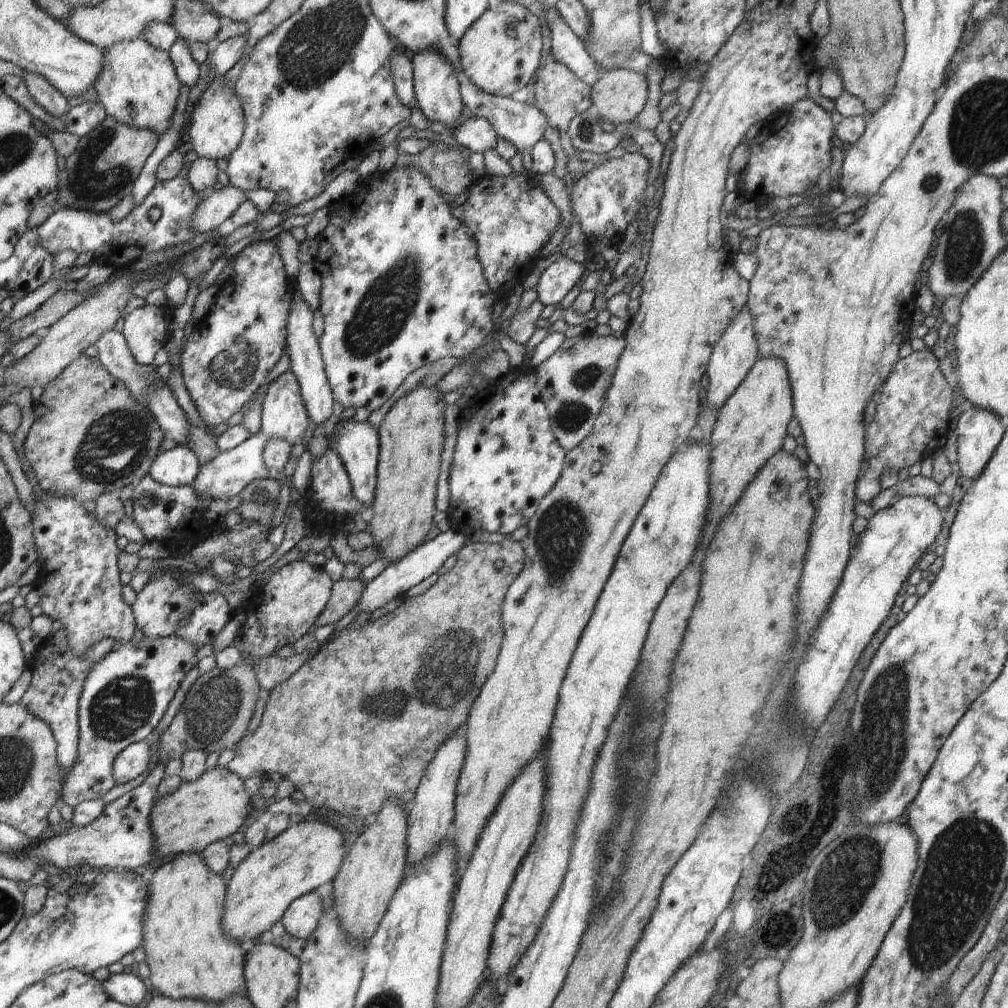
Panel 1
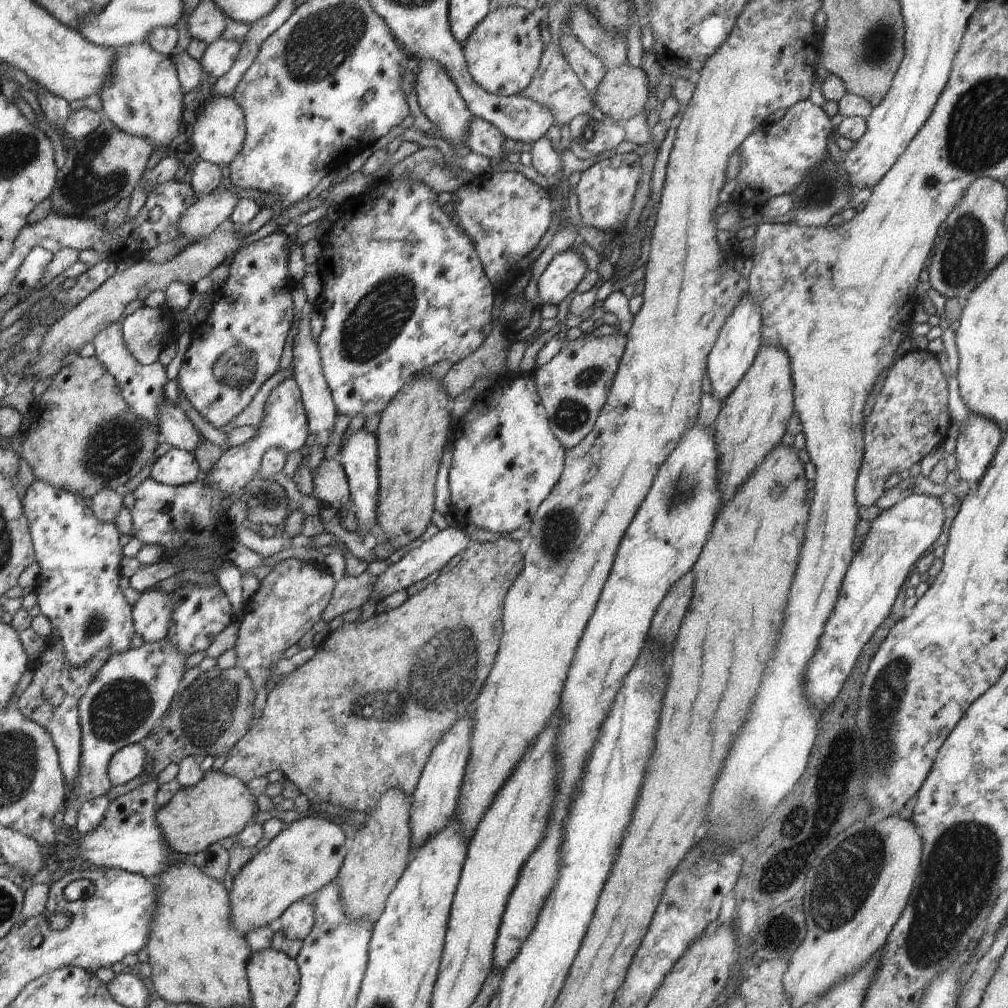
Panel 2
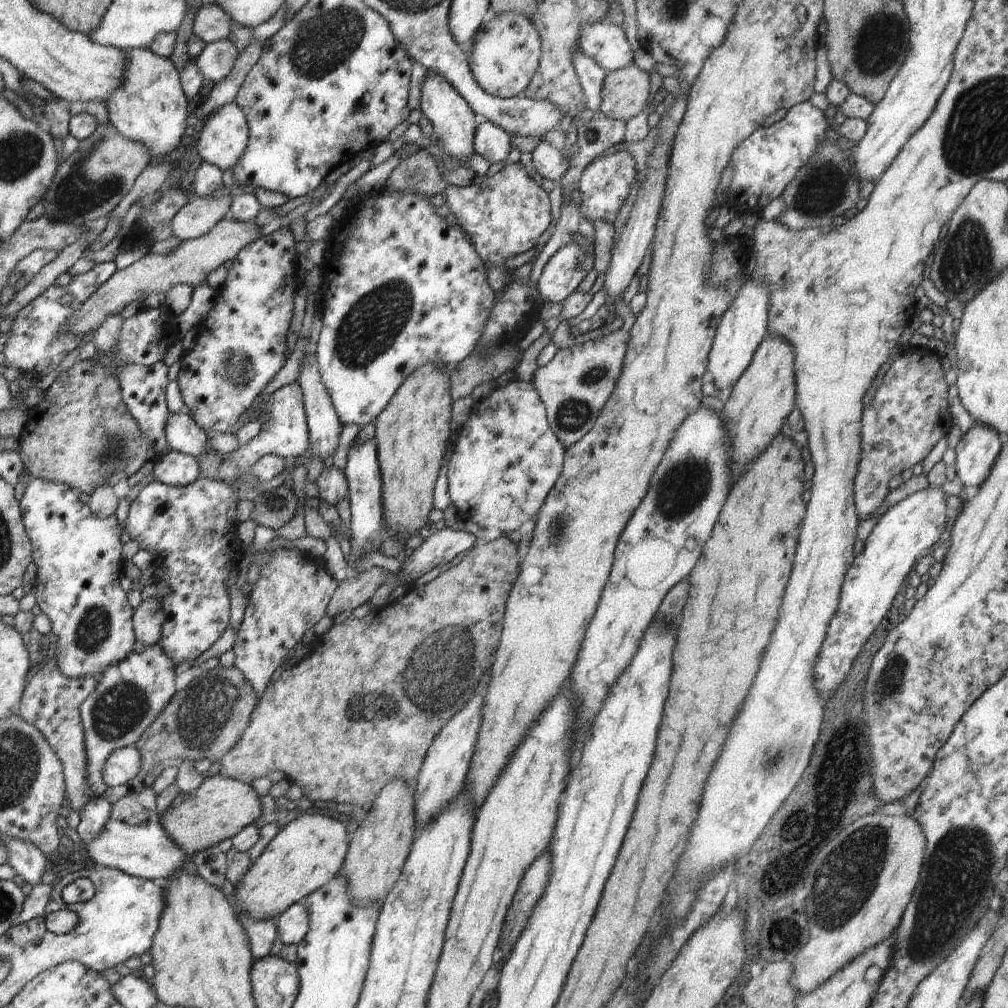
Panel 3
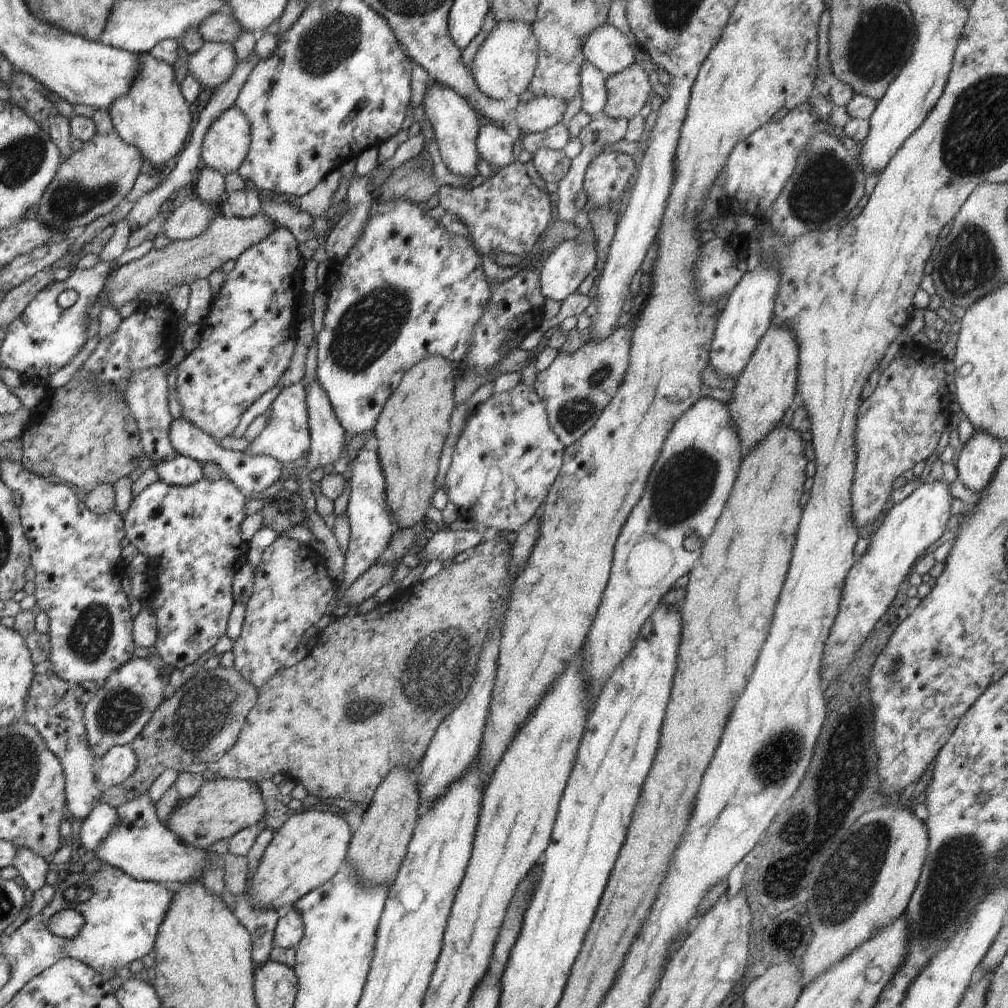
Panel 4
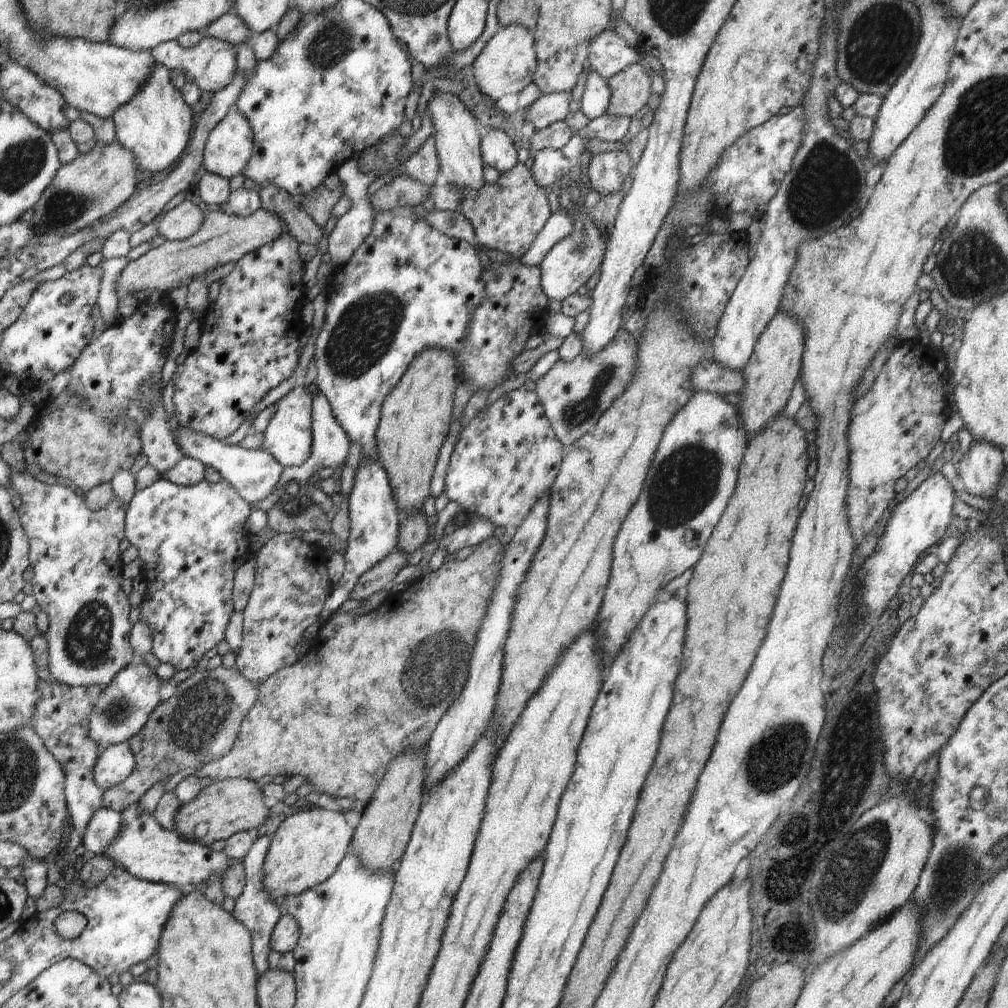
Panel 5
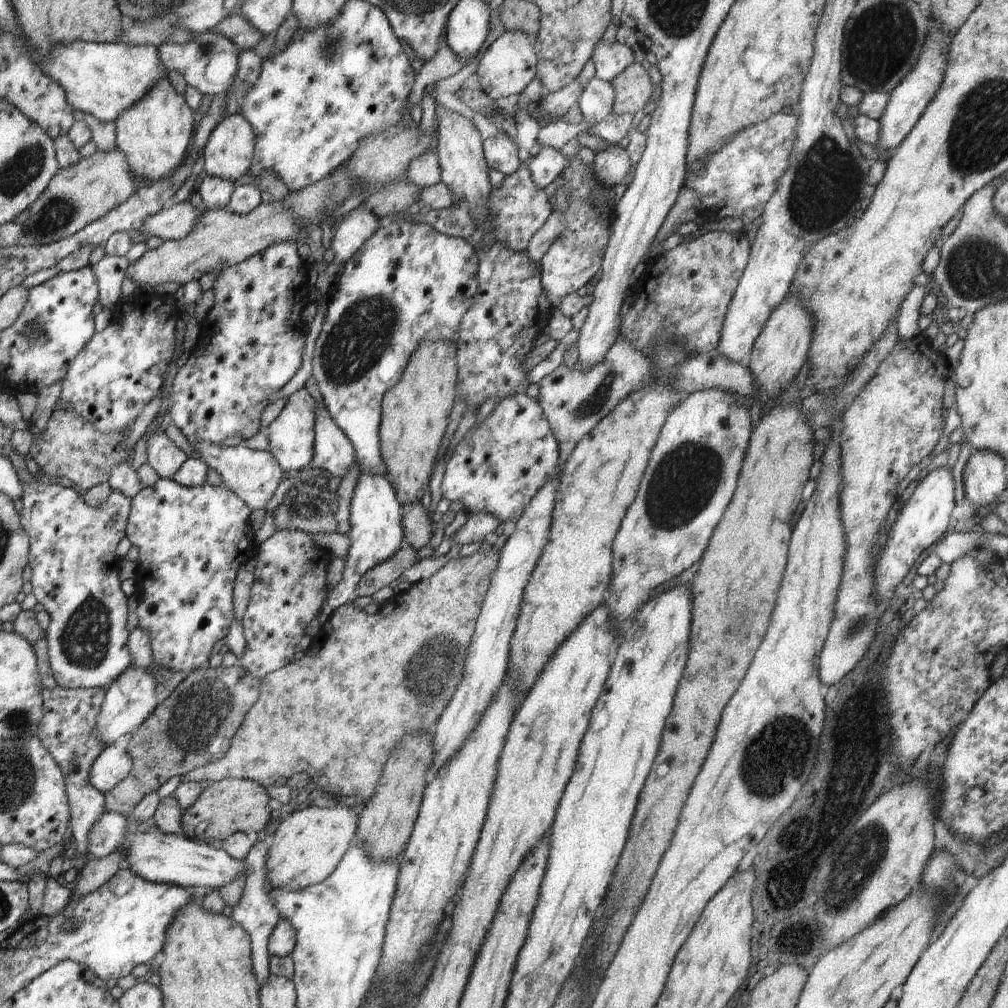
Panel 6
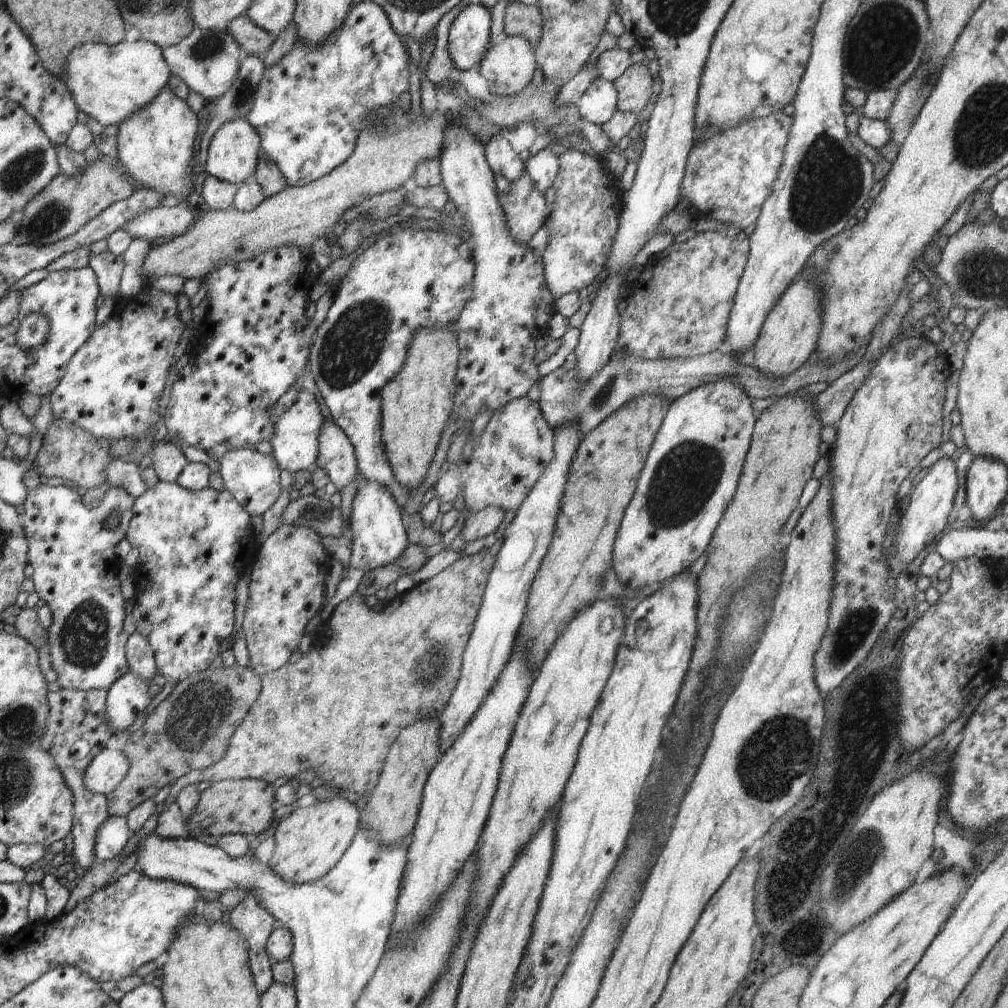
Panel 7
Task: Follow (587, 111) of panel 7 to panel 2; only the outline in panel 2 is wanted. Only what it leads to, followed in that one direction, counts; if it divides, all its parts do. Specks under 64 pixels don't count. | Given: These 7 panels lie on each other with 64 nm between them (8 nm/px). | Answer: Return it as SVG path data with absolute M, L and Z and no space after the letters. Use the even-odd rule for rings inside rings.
M574 35L560 38L560 50L570 68L582 82L582 86L590 92L590 96L594 97L608 68L600 58L590 54Z

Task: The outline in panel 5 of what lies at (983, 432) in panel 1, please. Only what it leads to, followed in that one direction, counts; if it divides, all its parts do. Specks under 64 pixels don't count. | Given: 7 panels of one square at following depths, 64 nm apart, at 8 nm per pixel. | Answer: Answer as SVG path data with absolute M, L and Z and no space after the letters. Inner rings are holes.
M974 440L970 450L956 458L955 465L962 477L965 490L972 496L991 498L1000 488L1000 478L1004 472L1004 453L990 444L990 442L978 442Z

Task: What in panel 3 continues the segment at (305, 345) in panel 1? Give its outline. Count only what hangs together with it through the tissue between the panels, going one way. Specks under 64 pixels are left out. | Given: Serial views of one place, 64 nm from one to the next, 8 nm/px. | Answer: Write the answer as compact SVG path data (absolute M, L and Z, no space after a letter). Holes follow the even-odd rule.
M304 354L304 364L302 364L300 368L302 368L302 370L300 370L296 382L302 389L302 400L305 402L305 415L309 428L312 452L314 456L318 456L320 460L325 461L328 459L328 456L333 456L338 448L338 440L340 440L340 433L343 429L342 424L336 414L328 390L326 390L325 384L322 384L316 356Z

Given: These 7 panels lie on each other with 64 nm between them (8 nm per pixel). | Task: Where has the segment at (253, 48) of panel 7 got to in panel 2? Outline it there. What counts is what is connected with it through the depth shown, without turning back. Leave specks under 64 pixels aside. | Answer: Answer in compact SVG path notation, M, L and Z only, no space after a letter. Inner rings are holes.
M200 1L187 15L185 22L192 39L196 38L209 45L222 38L226 17L214 2Z

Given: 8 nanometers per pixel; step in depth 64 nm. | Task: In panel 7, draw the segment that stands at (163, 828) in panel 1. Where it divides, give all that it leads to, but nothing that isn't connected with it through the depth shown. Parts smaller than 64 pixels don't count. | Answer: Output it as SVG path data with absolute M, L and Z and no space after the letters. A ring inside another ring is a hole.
M224 779L201 790L198 806L187 819L188 834L193 838L201 835L256 834L267 831L274 818L274 788L258 779Z

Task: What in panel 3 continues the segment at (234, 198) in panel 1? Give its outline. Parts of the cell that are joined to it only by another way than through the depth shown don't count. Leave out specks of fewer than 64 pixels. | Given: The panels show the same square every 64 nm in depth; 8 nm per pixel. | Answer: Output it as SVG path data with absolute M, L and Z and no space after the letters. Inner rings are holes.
M227 191L206 197L190 194L188 204L170 224L172 234L186 241L208 234L220 220L226 218L230 204L232 195Z

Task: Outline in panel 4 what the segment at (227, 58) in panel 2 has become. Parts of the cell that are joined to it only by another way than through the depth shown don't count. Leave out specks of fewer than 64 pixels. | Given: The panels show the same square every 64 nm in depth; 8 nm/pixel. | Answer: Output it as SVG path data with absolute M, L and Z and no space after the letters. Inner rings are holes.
M205 42L196 54L188 55L186 62L190 74L202 87L214 90L232 76L237 56L230 42Z

